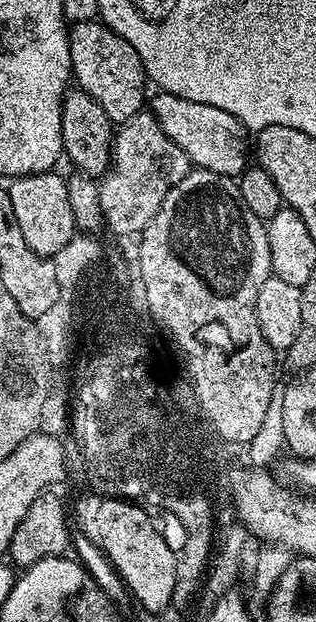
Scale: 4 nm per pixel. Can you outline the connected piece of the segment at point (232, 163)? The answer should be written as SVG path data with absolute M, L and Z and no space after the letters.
M160 91L156 95L153 101L152 98L150 101L152 114L162 125L167 136L186 153L191 164L201 170L232 178L237 178L241 172L247 170L250 137L247 128L232 113L218 106L190 102L168 92Z

